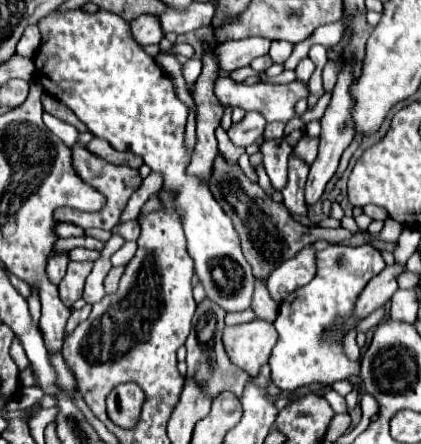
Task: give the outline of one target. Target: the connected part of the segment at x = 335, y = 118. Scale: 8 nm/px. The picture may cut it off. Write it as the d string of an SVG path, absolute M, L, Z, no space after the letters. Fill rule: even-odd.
M328 49L328 61L334 61L338 63L338 81L336 81L336 87L332 91L332 99L328 103L328 109L322 117L322 133L320 133L320 149L318 149L318 157L316 161L310 165L310 175L308 175L308 181L306 181L306 203L312 205L316 203L324 189L326 189L326 183L332 179L332 175L336 173L338 169L338 163L340 163L340 157L344 153L344 149L352 143L354 139L354 121L352 121L352 109L354 109L354 97L350 95L350 87L354 85L356 81L356 75L354 75L354 59L356 55L354 53L346 53L346 51L332 51Z

